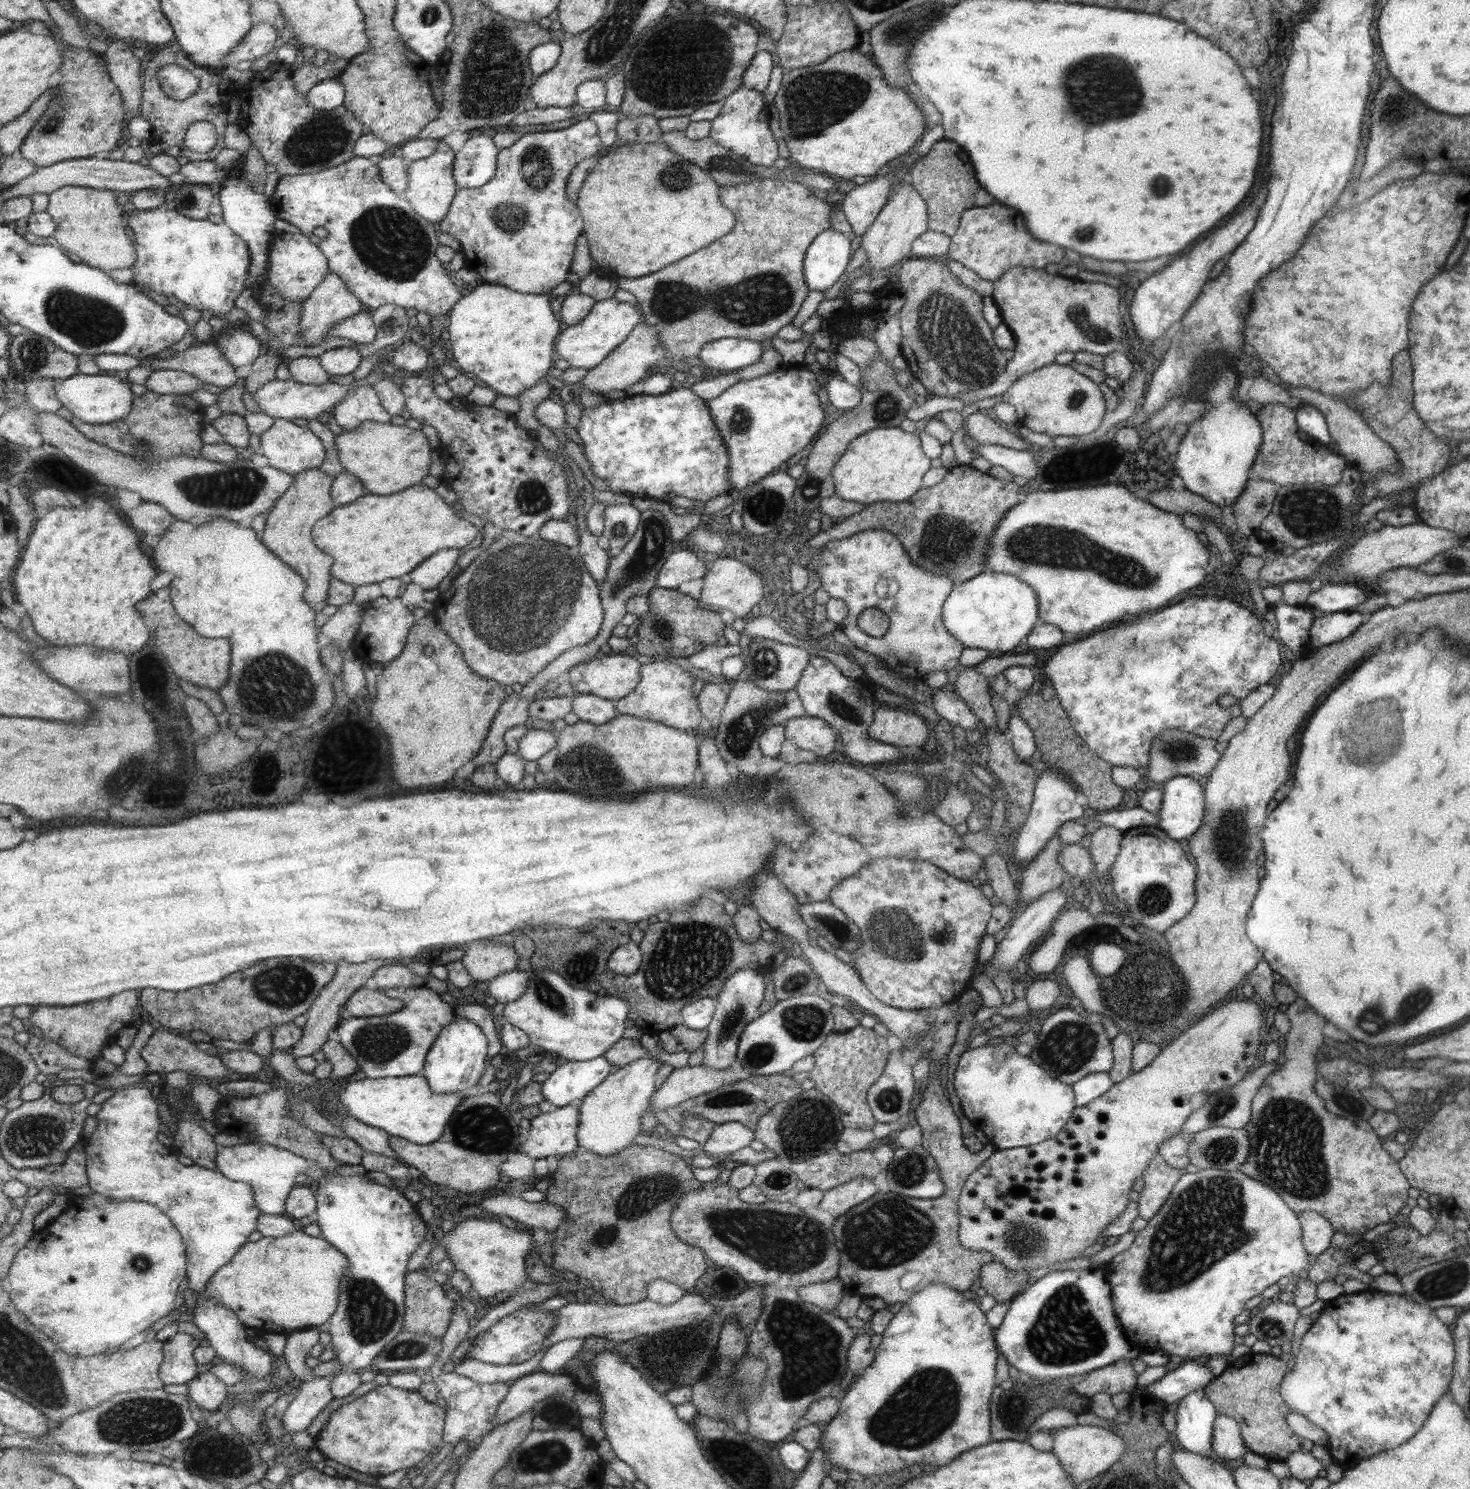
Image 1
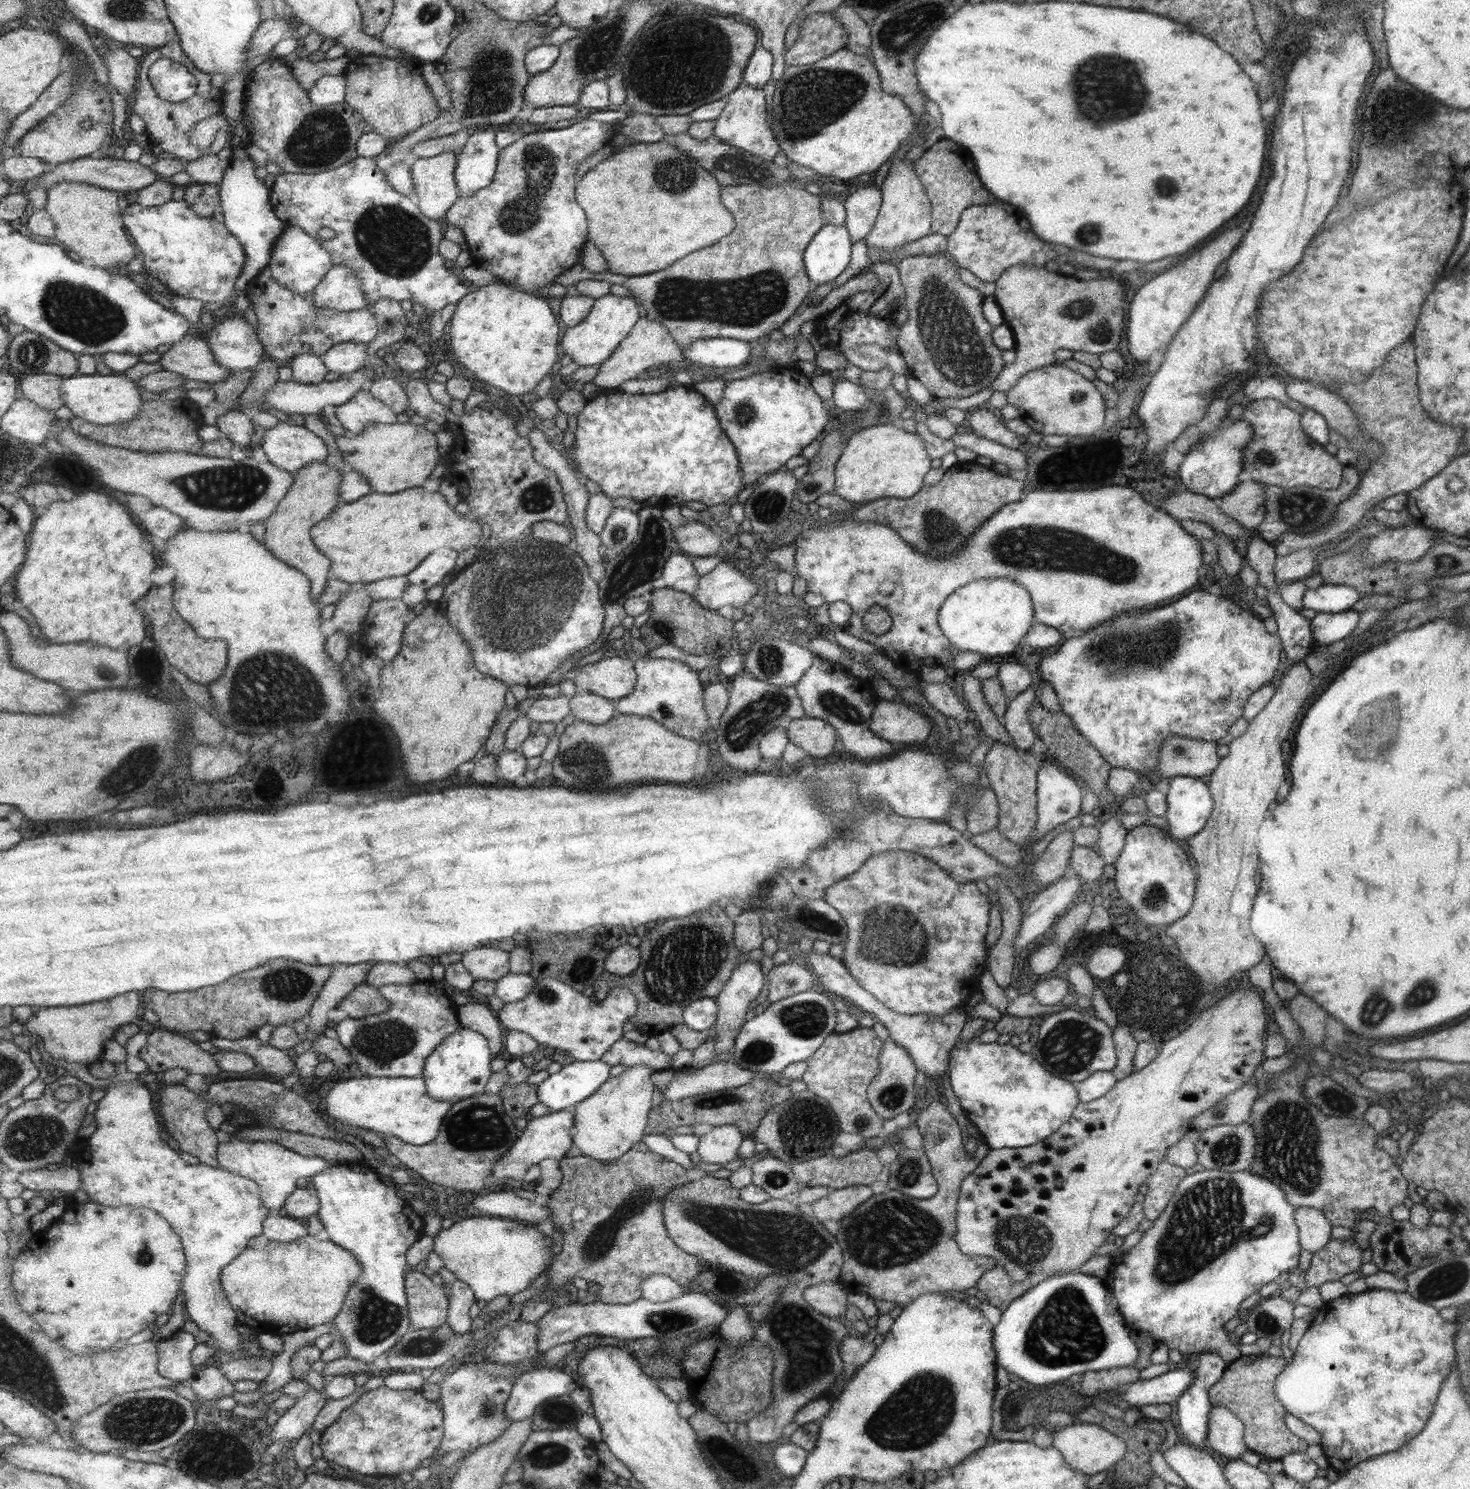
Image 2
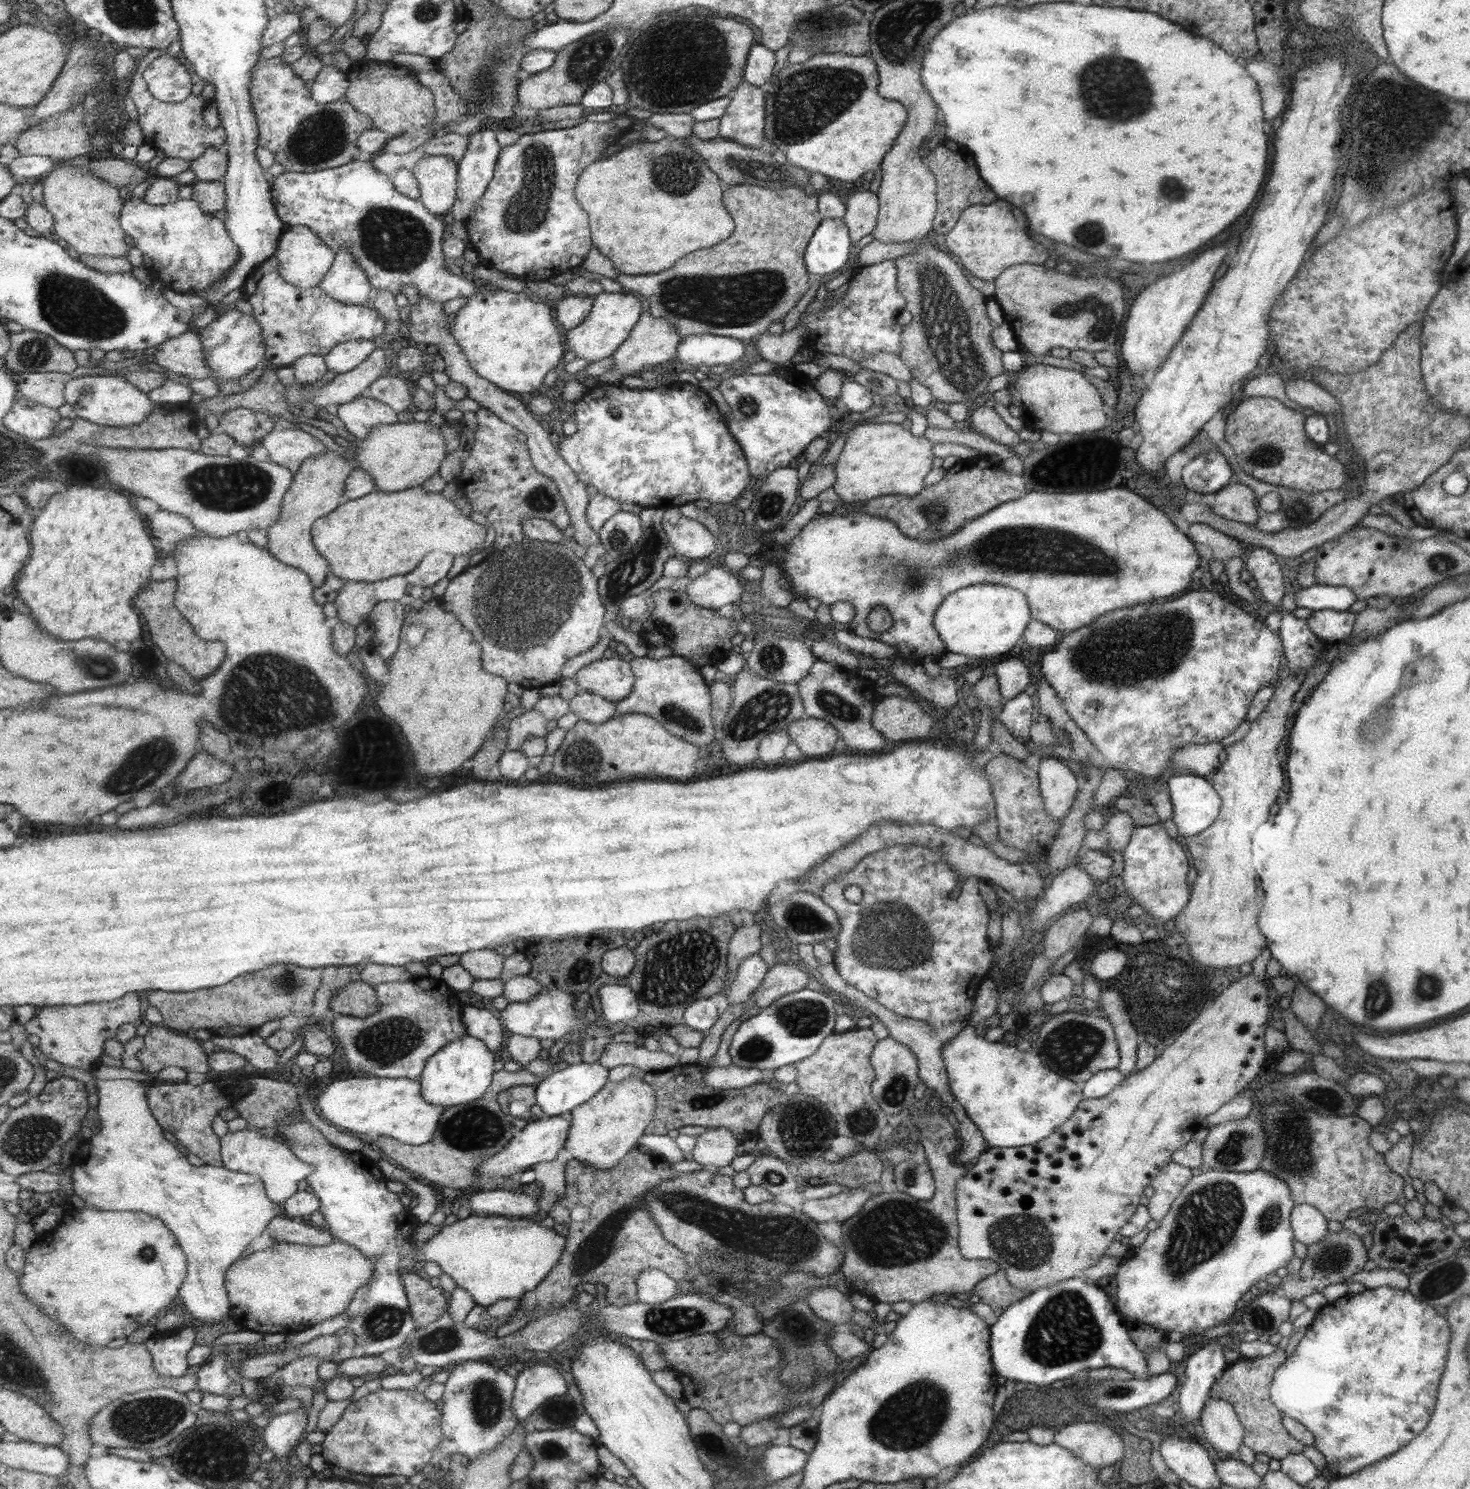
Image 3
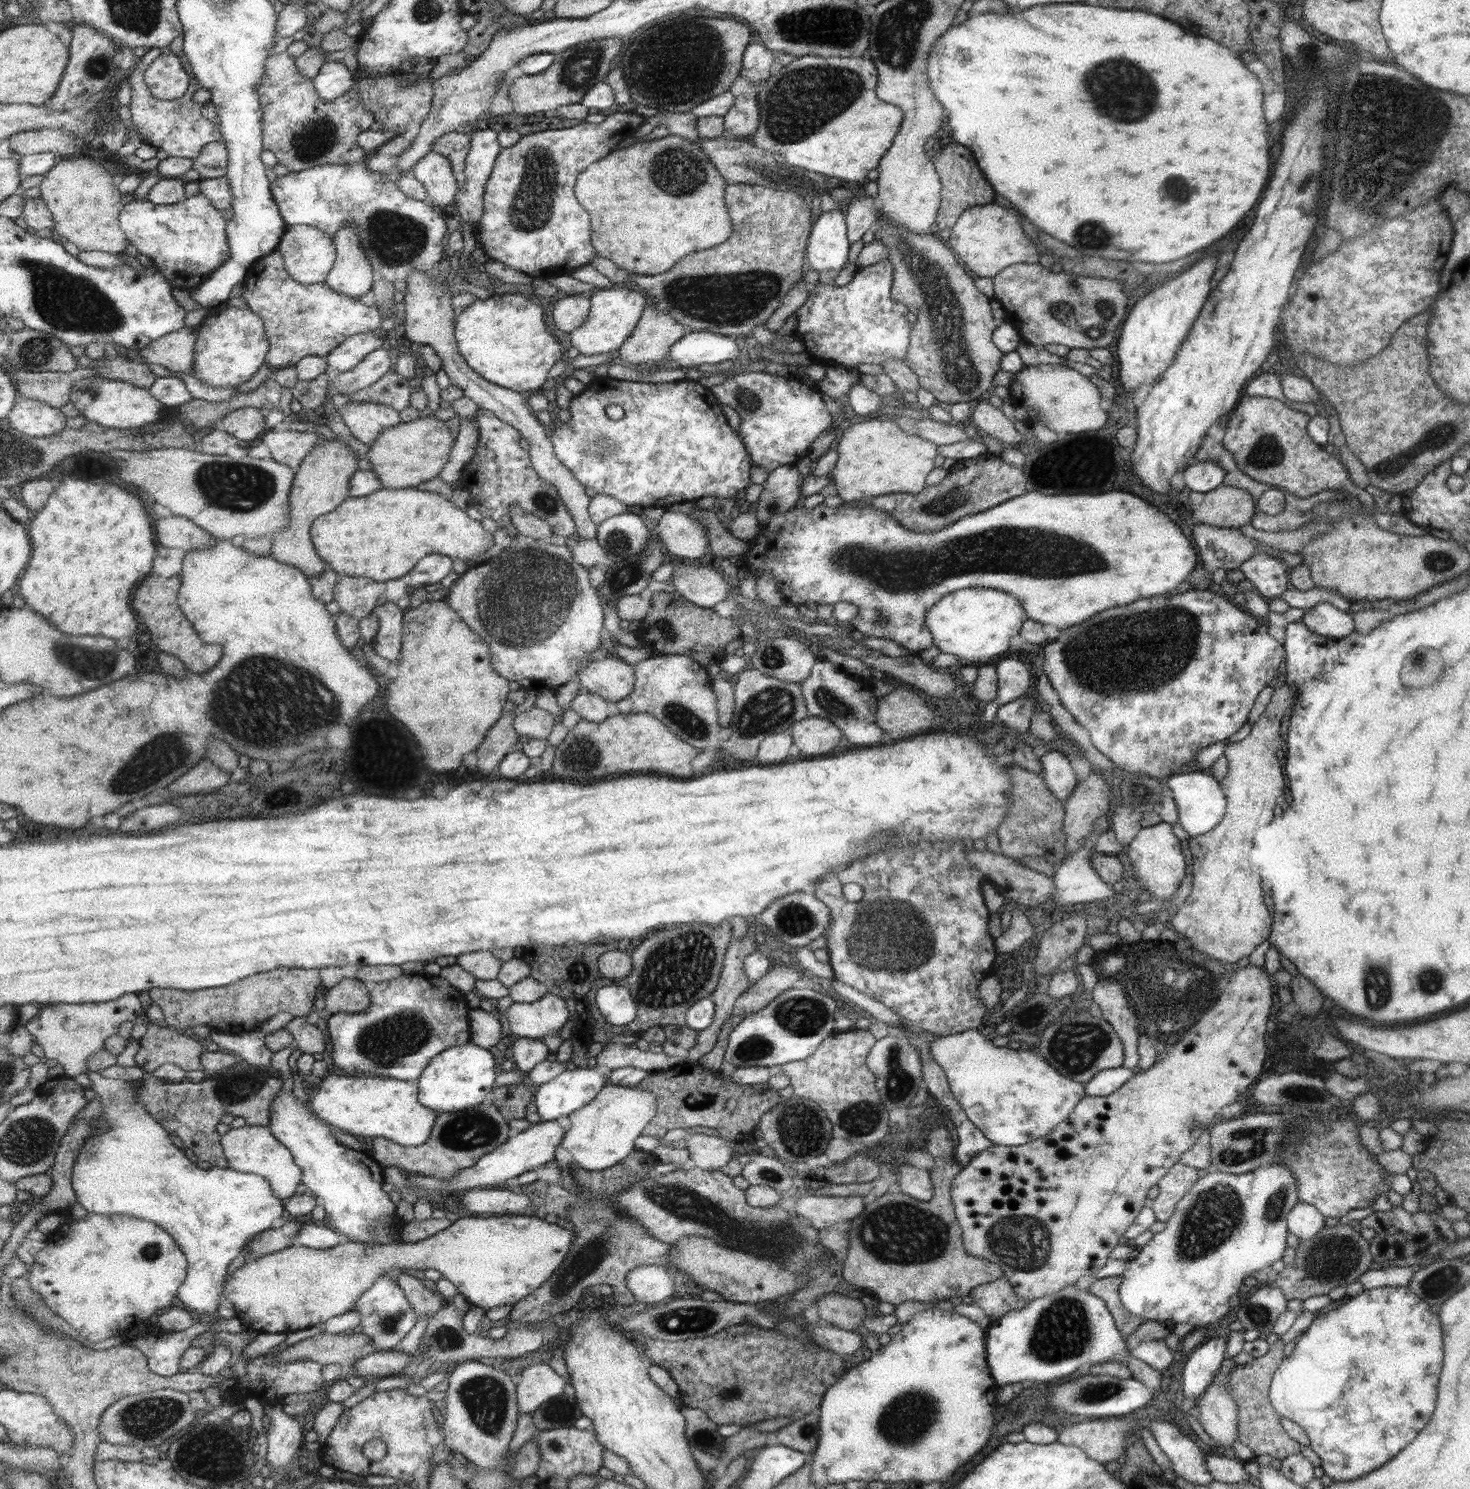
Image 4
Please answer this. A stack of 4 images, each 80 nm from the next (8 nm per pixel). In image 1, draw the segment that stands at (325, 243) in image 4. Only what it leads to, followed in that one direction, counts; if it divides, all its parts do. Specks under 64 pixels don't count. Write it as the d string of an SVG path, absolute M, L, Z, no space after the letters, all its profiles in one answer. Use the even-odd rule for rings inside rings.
M279 231L273 235L267 276L275 290L279 290L279 294L289 302L304 303L330 274L327 256L318 244L313 244L307 237L305 234Z

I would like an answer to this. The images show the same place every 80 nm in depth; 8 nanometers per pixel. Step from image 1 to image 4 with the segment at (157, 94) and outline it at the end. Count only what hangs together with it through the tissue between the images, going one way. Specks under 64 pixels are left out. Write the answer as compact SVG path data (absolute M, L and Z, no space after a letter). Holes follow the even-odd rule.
M185 36L177 38L169 48L181 58L184 67L190 74L191 84L187 92L177 100L161 100L152 94L146 81L146 72L149 67L162 55L162 48L152 48L143 57L139 58L134 72L129 77L133 87L132 102L129 106L132 112L132 122L145 142L153 145L157 149L164 150L171 157L195 159L199 158L203 147L210 142L223 140L220 126L215 126L209 119L201 116L201 104L193 102L193 94L199 90L200 82L193 74L192 64L186 57L184 51Z

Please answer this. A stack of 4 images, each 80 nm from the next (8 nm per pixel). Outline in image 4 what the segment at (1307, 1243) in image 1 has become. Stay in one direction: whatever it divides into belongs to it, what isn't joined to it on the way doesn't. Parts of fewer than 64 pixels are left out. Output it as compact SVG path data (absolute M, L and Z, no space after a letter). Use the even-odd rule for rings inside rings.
M1300 1200L1287 1217L1288 1232L1297 1239L1313 1238L1324 1226L1324 1217L1313 1206Z

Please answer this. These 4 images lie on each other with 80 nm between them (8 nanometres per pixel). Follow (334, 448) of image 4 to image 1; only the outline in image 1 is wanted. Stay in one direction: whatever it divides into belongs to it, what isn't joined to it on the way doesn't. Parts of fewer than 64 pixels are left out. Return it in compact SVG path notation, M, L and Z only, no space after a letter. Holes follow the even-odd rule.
M319 467L294 476L291 488L267 513L266 531L261 536L269 550L284 559L292 567L292 570L296 570L308 582L305 598L317 612L325 606L328 600L328 592L332 586L332 566L335 564L335 559L316 545L312 532L319 521L332 514L333 510L337 508L332 495L334 482L335 477L329 476Z

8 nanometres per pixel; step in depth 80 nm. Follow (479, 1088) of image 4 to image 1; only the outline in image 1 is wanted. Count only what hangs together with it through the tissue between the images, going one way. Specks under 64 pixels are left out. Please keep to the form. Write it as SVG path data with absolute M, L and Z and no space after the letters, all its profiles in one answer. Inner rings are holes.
M456 1014L454 1021L441 1031L437 1042L430 1050L424 1068L424 1077L428 1079L437 1094L477 1092L479 1082L487 1068L487 1058L490 1057L489 1043L487 1035L480 1026Z

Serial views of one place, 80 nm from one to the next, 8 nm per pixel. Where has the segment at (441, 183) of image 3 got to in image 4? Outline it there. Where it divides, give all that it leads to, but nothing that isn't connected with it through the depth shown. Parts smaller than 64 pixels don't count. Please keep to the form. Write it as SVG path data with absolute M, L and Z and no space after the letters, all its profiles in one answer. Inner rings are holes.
M432 151L414 166L412 173L428 188L426 202L439 209L455 205L460 186L452 162L445 155Z

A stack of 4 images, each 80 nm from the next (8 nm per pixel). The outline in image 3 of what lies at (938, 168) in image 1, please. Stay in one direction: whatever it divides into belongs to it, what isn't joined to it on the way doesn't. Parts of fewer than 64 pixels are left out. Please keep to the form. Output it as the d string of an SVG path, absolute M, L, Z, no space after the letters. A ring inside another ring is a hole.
M938 138L933 142L930 153L924 157L924 163L936 178L935 216L931 223L937 235L946 235L951 231L961 211L968 206L988 205L997 199L996 194L981 180L971 153L962 145Z

